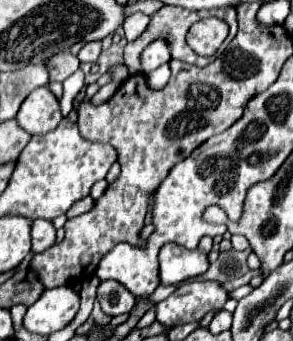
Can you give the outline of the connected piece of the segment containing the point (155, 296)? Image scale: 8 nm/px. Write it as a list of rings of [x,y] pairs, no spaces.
[[[159,285],[156,290],[148,296],[148,299],[154,303],[157,304],[158,302],[168,298],[175,290],[177,289],[176,285]]]

